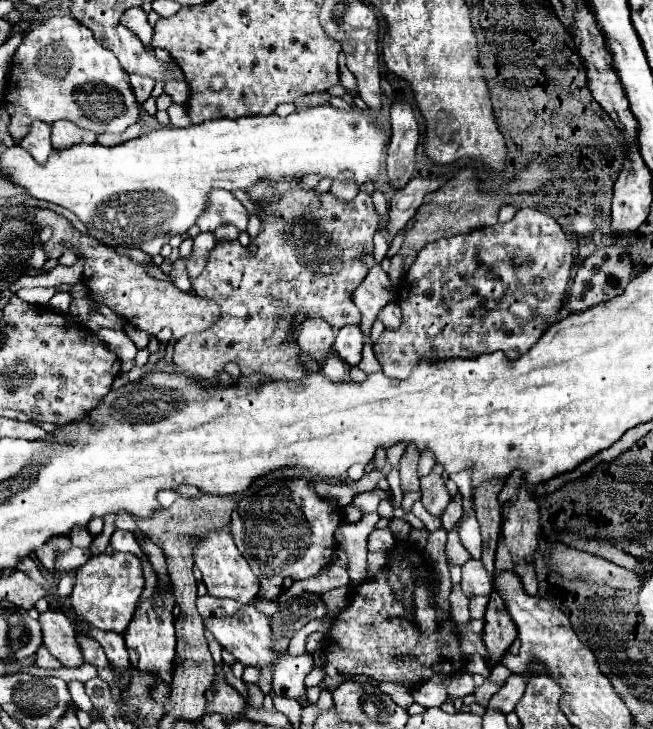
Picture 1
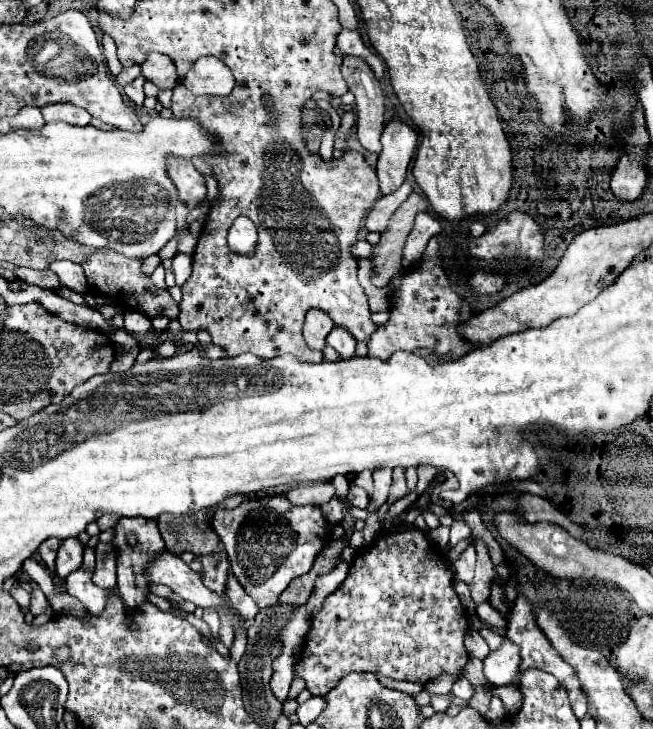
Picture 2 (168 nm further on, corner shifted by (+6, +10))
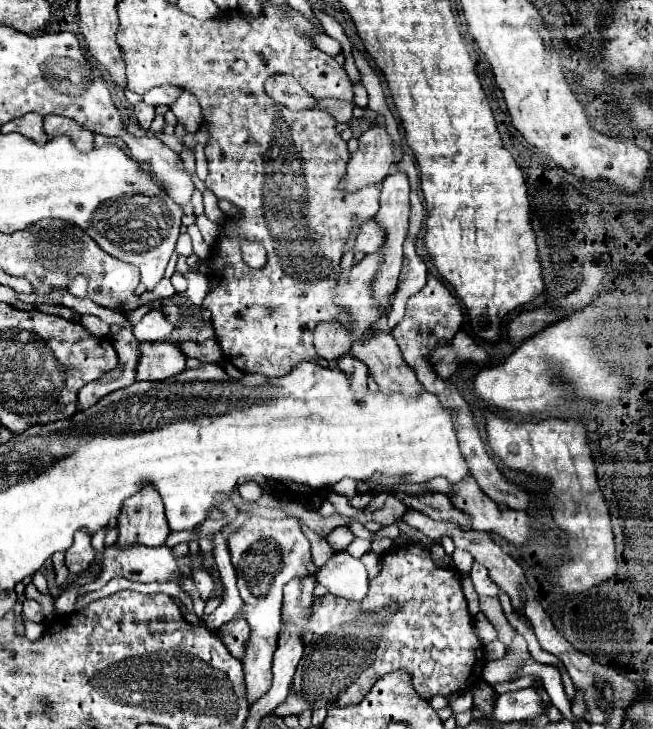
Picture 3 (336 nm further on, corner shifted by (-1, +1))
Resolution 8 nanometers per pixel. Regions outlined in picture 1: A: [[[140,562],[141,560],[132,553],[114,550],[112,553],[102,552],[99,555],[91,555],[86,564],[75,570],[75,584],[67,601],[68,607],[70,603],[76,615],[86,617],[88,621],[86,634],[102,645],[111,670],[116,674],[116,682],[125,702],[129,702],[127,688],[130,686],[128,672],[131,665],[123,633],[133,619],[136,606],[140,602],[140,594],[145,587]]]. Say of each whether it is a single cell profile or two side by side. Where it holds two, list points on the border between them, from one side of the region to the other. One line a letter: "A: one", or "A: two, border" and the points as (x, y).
A: two, border (88, 626), (112, 630), (122, 634)

